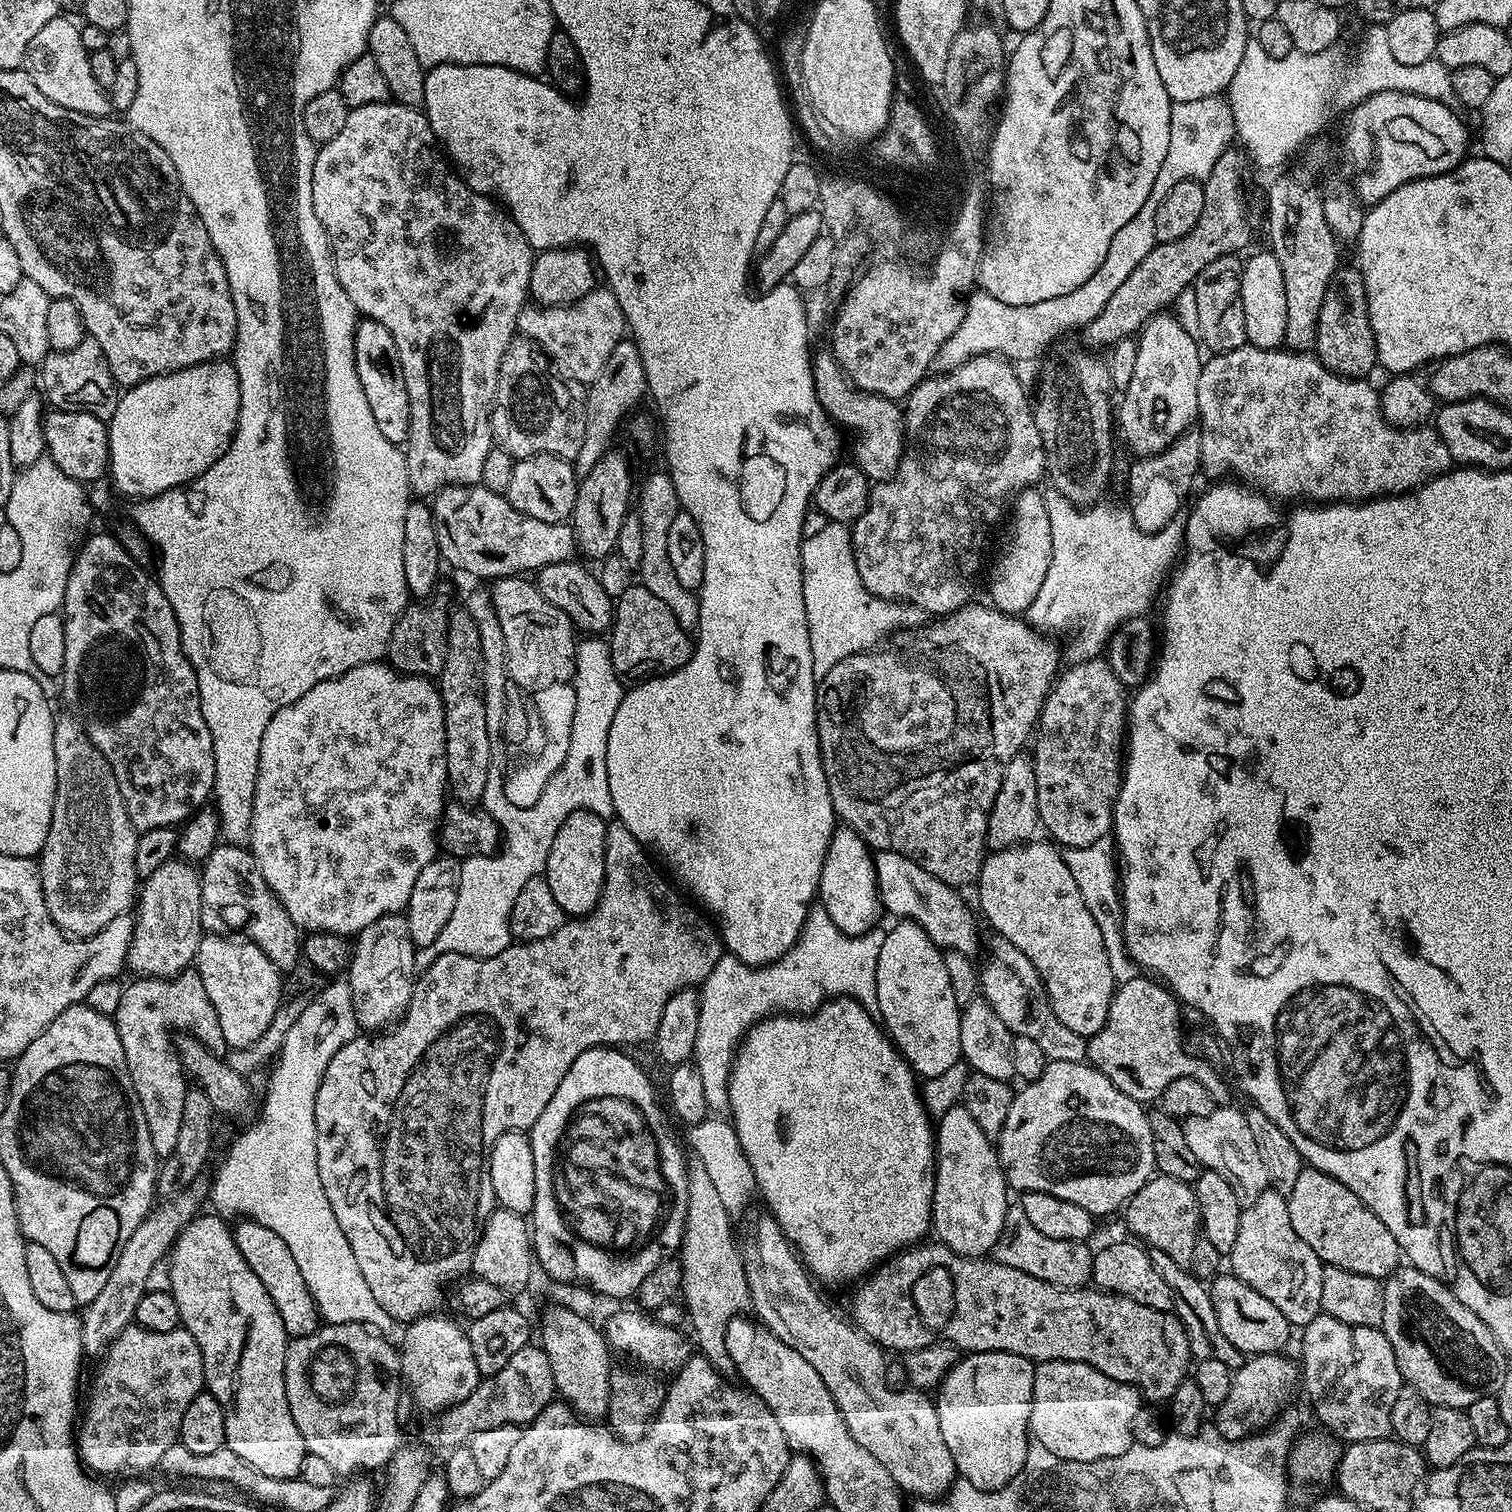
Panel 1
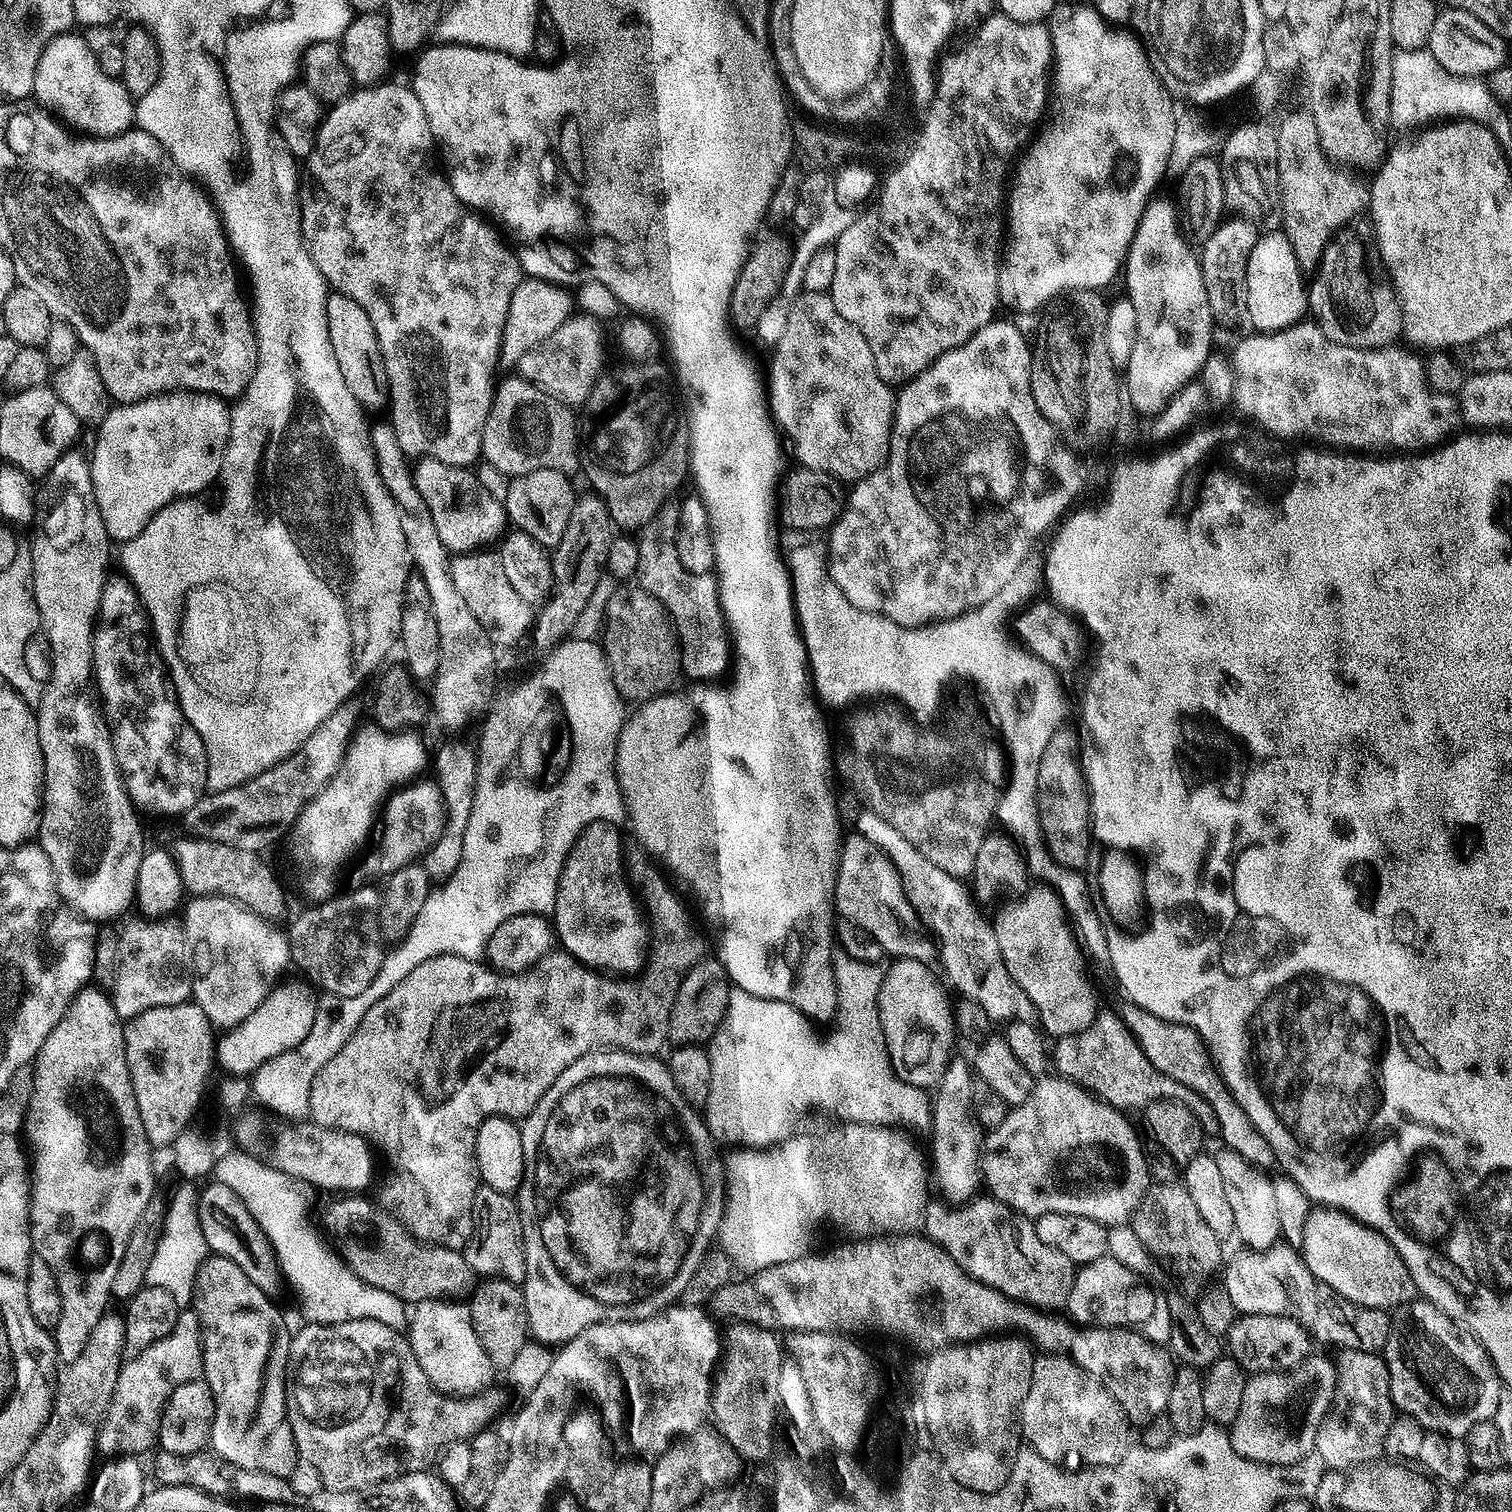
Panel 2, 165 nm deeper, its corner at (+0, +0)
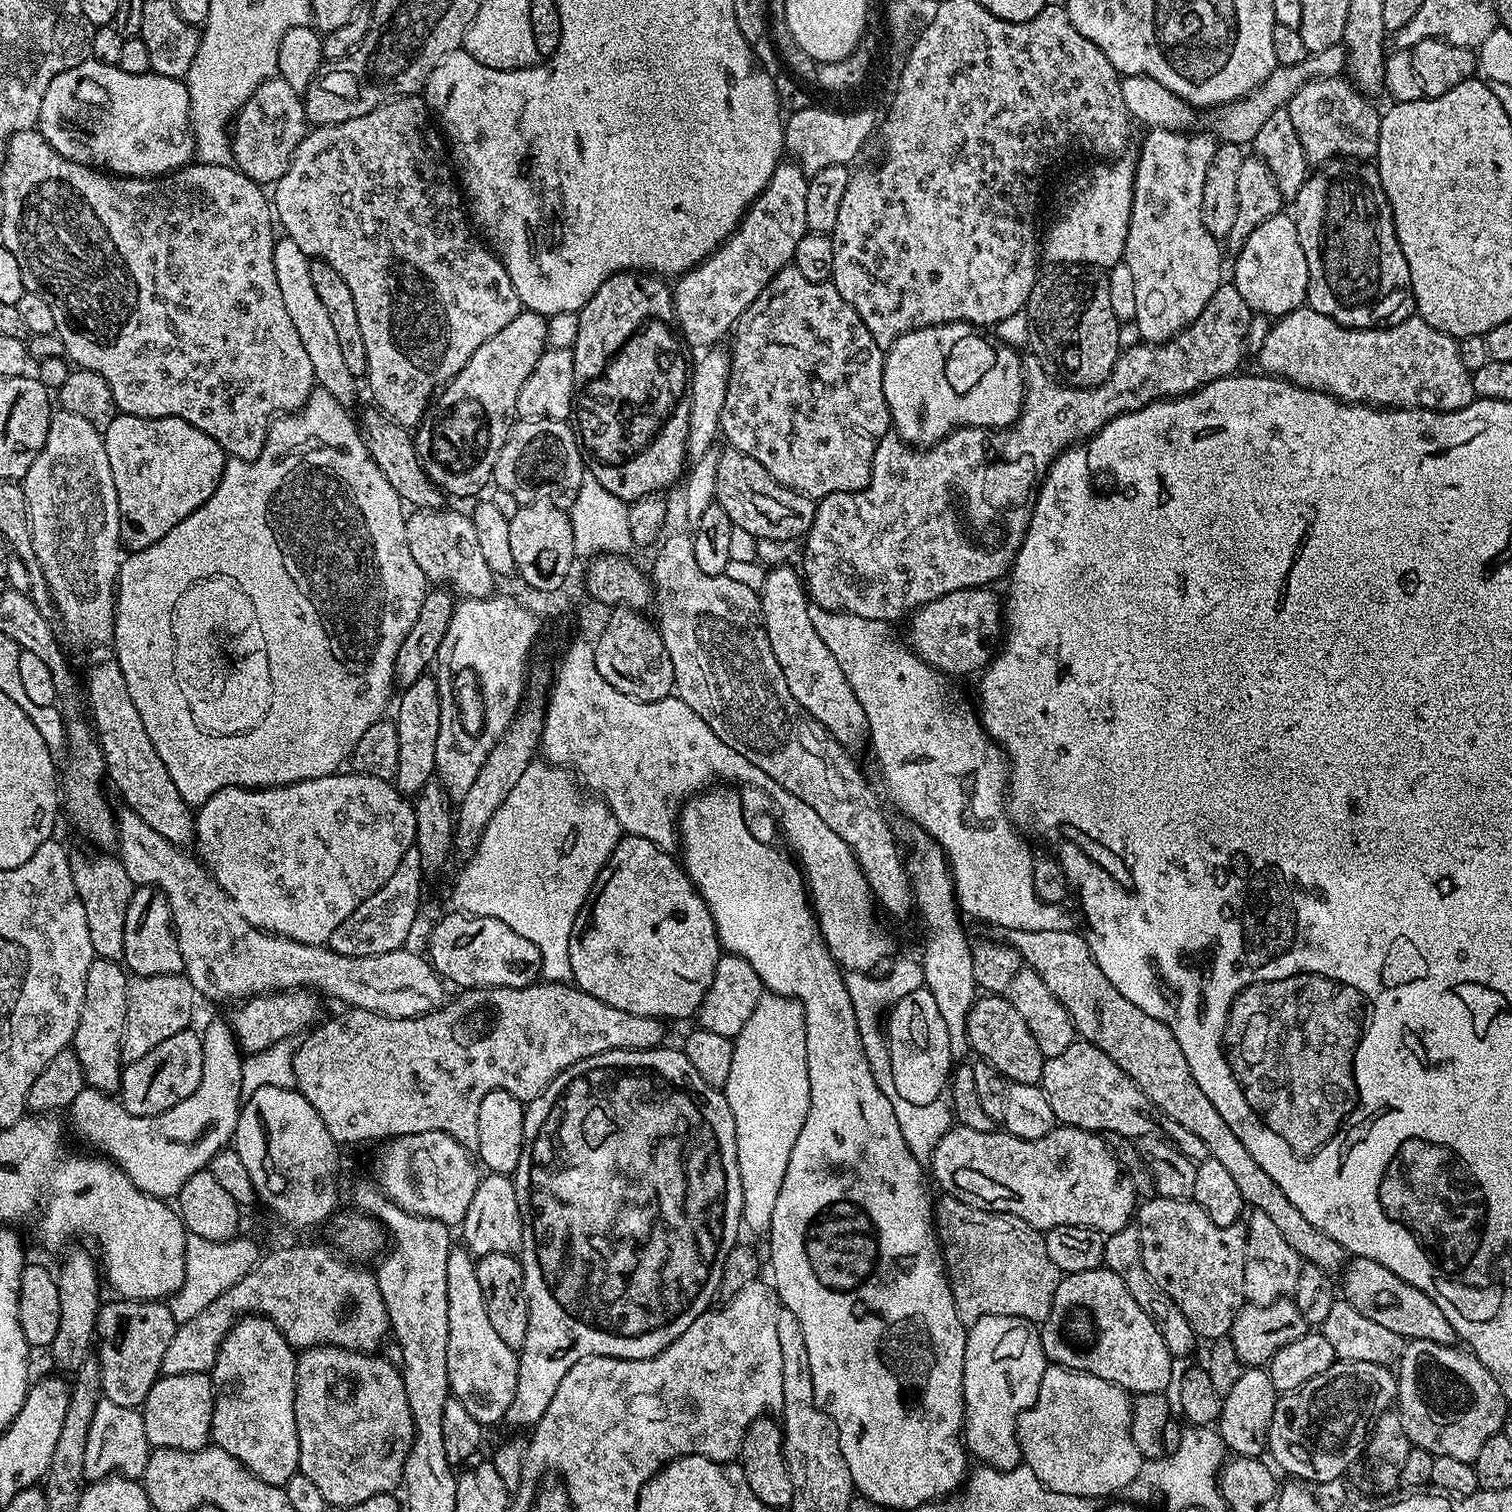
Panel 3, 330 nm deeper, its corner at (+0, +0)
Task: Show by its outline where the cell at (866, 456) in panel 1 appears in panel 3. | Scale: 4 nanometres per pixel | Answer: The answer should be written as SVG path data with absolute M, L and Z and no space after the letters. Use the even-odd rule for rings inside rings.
M794 266L783 268L750 302L750 306L736 321L734 335L731 337L730 359L728 361L728 385L726 386L726 400L722 402L720 415L720 432L728 439L727 443L742 454L757 460L774 479L777 484L784 484L798 494L819 501L824 496L835 492L860 492L872 481L872 463L876 447L880 439L889 435L892 416L888 413L888 403L884 397L884 357L885 349L870 334L870 330L862 322L862 318L838 294L832 283L810 282L798 274Z

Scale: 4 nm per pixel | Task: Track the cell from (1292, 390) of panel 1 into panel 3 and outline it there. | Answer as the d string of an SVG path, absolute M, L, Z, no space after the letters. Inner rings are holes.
M1310 307L1296 308L1271 325L1258 353L1265 373L1289 380L1300 388L1313 388L1345 402L1389 408L1429 408L1435 412L1453 412L1477 399L1472 373L1462 366L1457 337L1434 330L1418 314L1388 328L1343 328L1334 318L1318 314Z

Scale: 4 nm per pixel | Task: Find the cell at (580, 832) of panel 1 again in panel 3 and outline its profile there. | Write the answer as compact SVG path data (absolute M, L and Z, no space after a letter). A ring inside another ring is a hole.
M621 835L620 841L616 843L615 850L610 853L608 861L598 874L586 902L578 910L578 918L574 918L574 930L570 934L570 970L576 987L586 994L598 998L600 1002L606 1002L608 1006L614 1006L628 1014L657 1018L669 1016L672 1020L680 1020L683 1016L695 1017L699 1013L700 1003L706 994L706 990L710 988L710 982L714 978L714 970L722 955L722 949L716 933L716 923L710 914L708 904L700 896L699 890L692 883L687 872L684 871L681 861L677 857L675 860L672 855L671 851L659 848L657 844L641 836Z

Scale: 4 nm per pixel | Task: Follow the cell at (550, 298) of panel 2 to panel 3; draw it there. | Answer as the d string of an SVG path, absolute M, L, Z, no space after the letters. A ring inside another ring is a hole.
M521 310L514 322L502 326L494 338L486 338L470 354L466 366L429 403L414 429L414 443L424 473L441 493L472 496L491 481L498 450L502 450L510 431L508 415L513 415L522 382L546 351L547 335L545 317Z

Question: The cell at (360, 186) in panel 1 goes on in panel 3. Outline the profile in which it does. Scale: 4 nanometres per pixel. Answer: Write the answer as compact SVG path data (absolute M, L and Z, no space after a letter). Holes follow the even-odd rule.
M406 96L399 100L389 100L381 108L375 108L370 114L354 118L350 122L313 127L294 150L286 174L282 174L282 178L274 185L274 216L279 227L281 224L288 231L285 232L287 239L298 242L298 247L312 260L321 260L334 266L334 270L338 270L338 274L346 278L350 294L354 294L354 310L358 310L358 327L362 329L362 342L366 342L366 381L368 380L368 388L376 399L375 407L389 420L409 430L415 429L420 423L424 411L438 390L453 380L458 370L462 370L462 366L466 366L470 354L474 354L474 350L478 350L478 346L482 346L486 338L494 338L494 334L498 334L502 326L514 322L514 318L522 310L520 299L512 289L503 260L491 247L485 246L481 237L474 231L469 213L462 203L462 192L458 187L457 177L456 180L452 177L452 171L454 168L450 163L450 152L446 147L445 137L434 123L429 105L423 99Z

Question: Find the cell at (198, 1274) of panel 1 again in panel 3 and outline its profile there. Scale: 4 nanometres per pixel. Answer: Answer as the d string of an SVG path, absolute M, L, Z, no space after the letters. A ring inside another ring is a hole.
M249 1314L240 1317L220 1343L216 1364L210 1373L212 1388L216 1392L214 1414L212 1415L211 1443L226 1450L242 1466L246 1466L262 1482L283 1484L300 1471L300 1451L298 1450L298 1426L294 1418L294 1398L296 1397L297 1353L286 1342L282 1330L274 1326L265 1316Z

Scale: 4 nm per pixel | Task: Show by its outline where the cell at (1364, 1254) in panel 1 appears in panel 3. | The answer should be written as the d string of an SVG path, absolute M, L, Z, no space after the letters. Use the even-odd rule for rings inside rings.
M1357 1256L1347 1261L1343 1269L1344 1288L1342 1284L1343 1299L1348 1301L1358 1314L1366 1314L1374 1322L1381 1326L1387 1326L1394 1330L1394 1334L1405 1337L1408 1340L1429 1340L1439 1344L1457 1343L1458 1337L1454 1326L1446 1322L1446 1314L1438 1310L1438 1306L1422 1290L1402 1282L1394 1270L1374 1262L1370 1258Z

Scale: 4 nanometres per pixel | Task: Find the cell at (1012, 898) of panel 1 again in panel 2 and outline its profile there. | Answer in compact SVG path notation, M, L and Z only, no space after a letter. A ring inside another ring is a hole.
M1051 887L1035 888L1009 903L1008 913L994 920L994 929L1002 962L1006 962L1010 978L1022 986L1026 998L1035 1006L1039 1027L1049 1037L1059 1038L1086 1030L1094 1022L1098 1011L1096 992L1084 974L1077 933L1064 925L1063 900Z

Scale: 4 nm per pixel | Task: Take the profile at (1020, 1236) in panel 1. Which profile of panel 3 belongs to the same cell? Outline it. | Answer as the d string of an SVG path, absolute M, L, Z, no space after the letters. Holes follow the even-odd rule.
M947 1194L941 1195L939 1198L941 1200L937 1199L934 1204L936 1235L940 1241L940 1251L944 1253L943 1265L946 1269L948 1285L952 1287L956 1309L965 1326L978 1322L978 1318L983 1316L1013 1316L1014 1318L1022 1318L1033 1322L1044 1321L1050 1314L1050 1306L1054 1302L1054 1290L1058 1290L1062 1274L1058 1270L1058 1266L1054 1266L1054 1262L1050 1262L1050 1254L1046 1254L1046 1242L1043 1235L1026 1222L1022 1222L1022 1218L1011 1216L1009 1212L988 1212L984 1208L975 1208Z

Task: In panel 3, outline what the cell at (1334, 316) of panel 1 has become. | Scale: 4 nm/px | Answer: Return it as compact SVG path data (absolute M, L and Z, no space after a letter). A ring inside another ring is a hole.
M1333 158L1321 163L1320 168L1312 177L1301 183L1299 192L1294 197L1296 212L1294 219L1298 238L1302 246L1302 254L1306 254L1306 266L1308 267L1308 298L1307 307L1318 310L1318 314L1326 314L1326 318L1334 318L1343 328L1388 328L1392 324L1402 322L1410 318L1416 312L1416 300L1412 297L1412 285L1410 284L1410 270L1406 266L1406 258L1402 254L1402 246L1396 237L1396 227L1392 217L1392 207L1382 190L1380 174L1375 167L1368 162L1357 162L1352 158Z

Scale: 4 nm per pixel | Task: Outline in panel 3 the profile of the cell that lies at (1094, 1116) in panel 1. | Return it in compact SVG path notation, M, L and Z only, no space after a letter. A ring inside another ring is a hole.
M953 1126L934 1146L930 1176L940 1183L940 1192L988 1212L1009 1212L1030 1227L1047 1230L1054 1226L1086 1226L1105 1234L1133 1223L1138 1197L1128 1175L1106 1146L1103 1135L1081 1128L1057 1126L1045 1136L1027 1140L1003 1130L983 1132Z

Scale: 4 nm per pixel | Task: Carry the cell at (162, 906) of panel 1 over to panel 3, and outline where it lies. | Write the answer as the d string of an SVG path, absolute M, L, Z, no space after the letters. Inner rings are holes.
M183 974L174 976L141 976L128 985L128 1005L126 1022L120 1043L120 1059L124 1064L138 1062L145 1054L150 1054L154 1046L172 1038L183 1028L189 1027L192 1020L192 1007L198 1001L198 993L188 977Z

